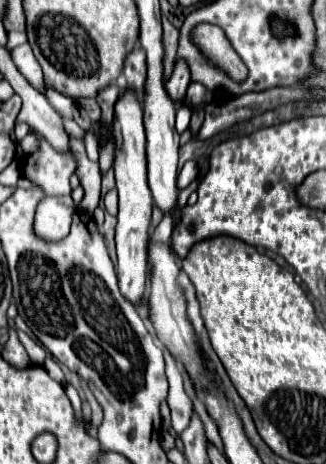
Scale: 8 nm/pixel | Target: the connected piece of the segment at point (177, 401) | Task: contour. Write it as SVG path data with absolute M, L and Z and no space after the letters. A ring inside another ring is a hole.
M165 353L165 363L167 363L167 379L169 379L167 403L171 409L171 425L173 425L175 433L181 435L191 421L193 403L187 397L187 393L183 391L183 365L175 359L171 359L169 353Z

